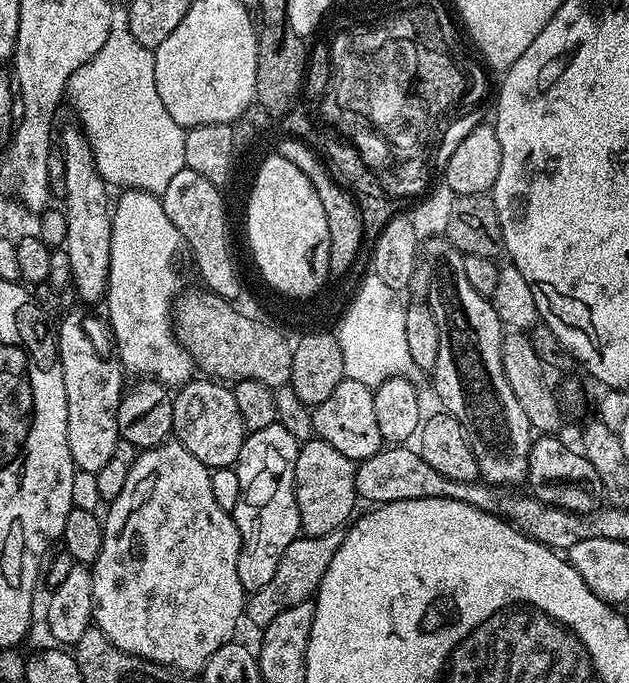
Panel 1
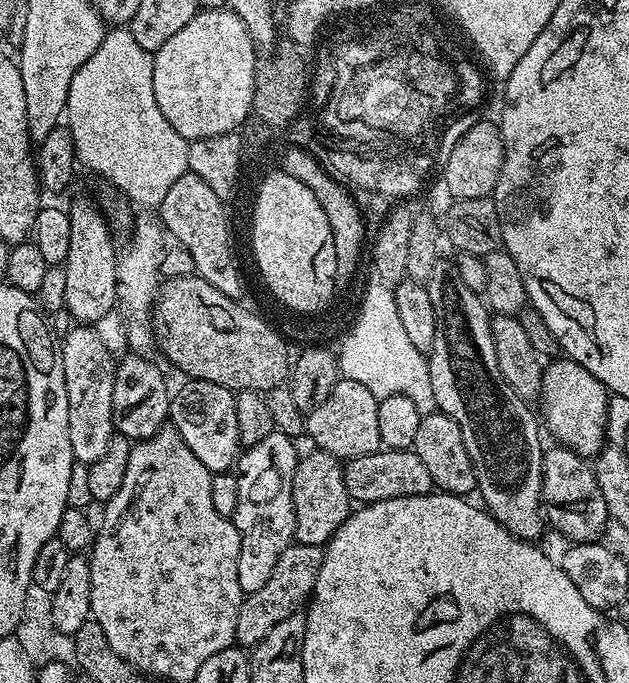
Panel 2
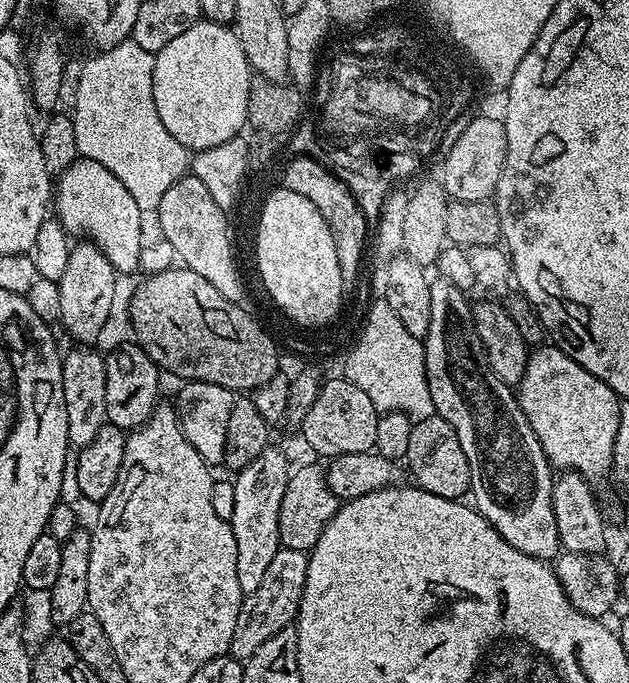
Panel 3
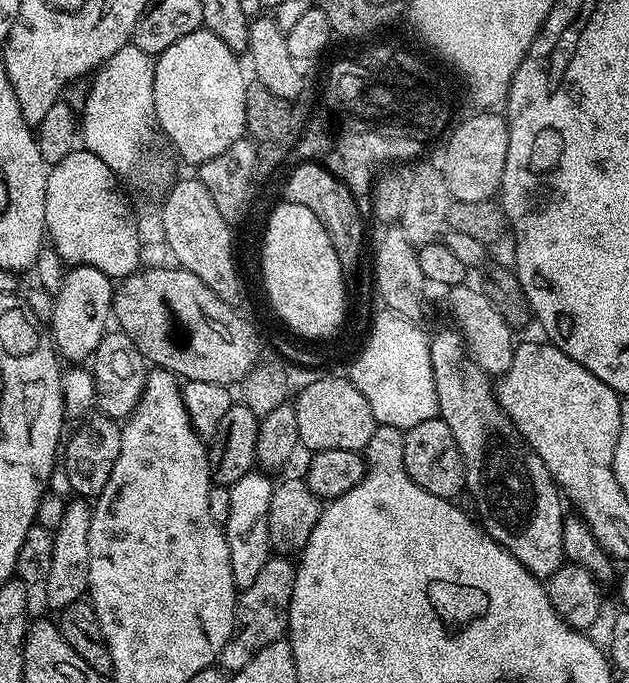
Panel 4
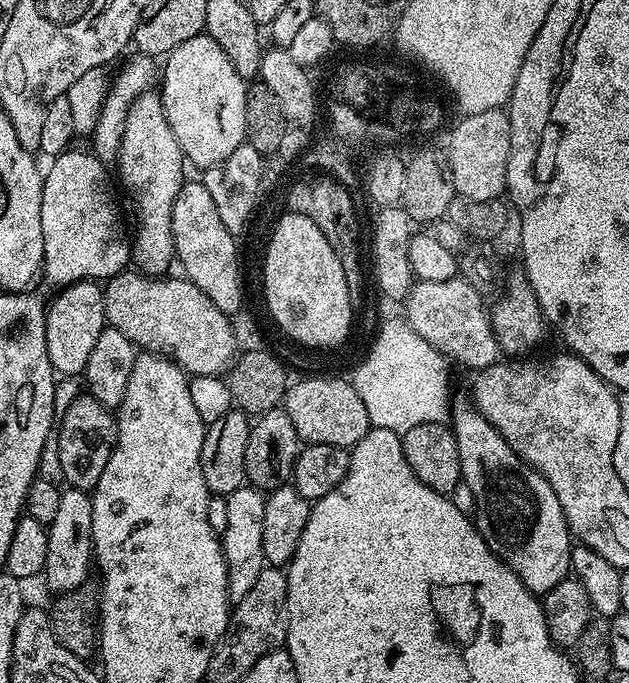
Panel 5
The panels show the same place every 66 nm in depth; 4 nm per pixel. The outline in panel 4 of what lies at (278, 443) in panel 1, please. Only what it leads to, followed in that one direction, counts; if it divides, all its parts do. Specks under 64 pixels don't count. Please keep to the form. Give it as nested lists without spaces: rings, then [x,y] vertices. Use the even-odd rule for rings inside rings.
[[[253,470],[243,476],[237,484],[228,488],[230,494],[230,514],[222,525],[224,537],[230,546],[230,570],[234,570],[234,582],[237,589],[249,588],[258,578],[262,566],[270,559],[270,498],[274,480],[271,475]]]

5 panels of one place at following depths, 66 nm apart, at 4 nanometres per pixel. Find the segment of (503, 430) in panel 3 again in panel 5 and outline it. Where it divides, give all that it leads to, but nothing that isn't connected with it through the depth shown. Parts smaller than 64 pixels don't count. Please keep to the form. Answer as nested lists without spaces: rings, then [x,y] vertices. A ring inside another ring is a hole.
[[[467,395],[452,400],[450,424],[458,442],[462,482],[470,486],[470,494],[474,494],[476,499],[476,531],[480,533],[486,546],[490,546],[492,553],[500,559],[500,563],[510,566],[510,570],[514,570],[514,574],[522,578],[522,582],[531,592],[543,594],[554,590],[558,582],[569,579],[574,537],[569,531],[567,518],[550,483],[509,446],[506,438],[479,412]]]

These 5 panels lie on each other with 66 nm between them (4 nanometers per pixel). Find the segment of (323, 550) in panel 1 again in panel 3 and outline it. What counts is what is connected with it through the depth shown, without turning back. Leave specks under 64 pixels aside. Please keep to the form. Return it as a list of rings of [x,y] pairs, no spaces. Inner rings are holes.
[[[280,547],[278,554],[274,554],[258,590],[247,593],[238,610],[238,623],[234,625],[234,638],[230,638],[228,647],[228,652],[235,660],[241,662],[249,660],[254,654],[254,650],[258,650],[258,646],[262,646],[262,642],[274,638],[274,634],[278,634],[278,630],[289,627],[295,621],[300,609],[302,590],[306,584],[307,565],[308,553],[302,550]]]

